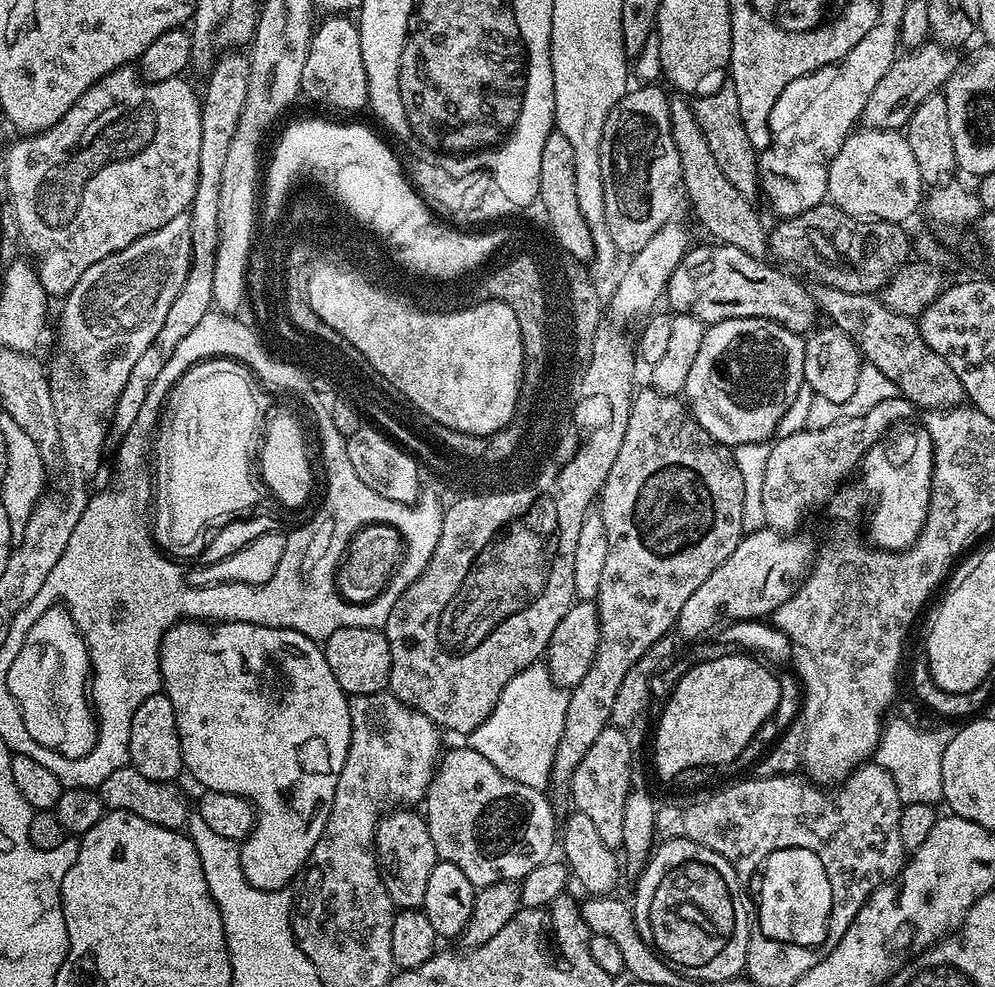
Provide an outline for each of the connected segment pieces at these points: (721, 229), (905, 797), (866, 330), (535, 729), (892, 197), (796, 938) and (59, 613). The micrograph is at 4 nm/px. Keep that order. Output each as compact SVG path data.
M676 94L668 101L670 110L670 134L674 138L674 146L678 150L680 163L680 182L683 195L692 203L692 212L696 220L709 232L713 241L738 246L750 258L764 260L769 255L768 232L760 225L756 212L752 209L753 201L744 196L730 182L726 182L726 174L718 162L714 162L714 154L710 154L710 146L706 146L706 134L698 126L698 120L689 103L683 95Z
M891 720L885 723L884 731L880 733L875 763L882 765L894 778L894 786L898 786L901 805L939 805L944 798L942 754L946 754L946 746L950 746L953 729L936 728L933 732L923 732L908 720Z
M816 284L811 289L817 309L829 316L835 327L842 329L858 346L861 357L867 363L878 366L890 382L894 382L899 395L920 410L929 408L954 408L965 403L964 387L950 370L950 366L930 346L924 344L917 321L911 315L903 316L892 308L887 308L875 295L862 292L847 292Z
M537 662L522 670L502 690L494 710L474 731L467 733L467 747L478 750L482 758L488 759L506 778L514 782L522 782L522 786L530 786L541 790L549 787L552 778L552 763L554 754L558 750L558 742L562 742L562 730L566 730L566 708L568 706L568 692L557 688L551 680L551 674L544 662Z
M861 127L844 140L844 147L828 163L827 199L859 220L908 222L925 192L924 179L916 172L914 153L899 131Z
M788 850L766 857L766 866L760 880L760 905L754 908L754 923L758 930L749 927L748 942L772 942L780 946L780 956L800 958L800 952L812 954L818 962L830 950L830 918L836 913L832 906L834 886L828 884L828 872L822 864L802 850Z
M57 606L46 610L46 614L42 614L34 626L30 626L30 634L26 634L22 650L18 650L18 658L14 658L8 675L8 689L20 707L20 717L30 738L71 760L90 754L96 741L96 717L90 703L90 644L84 641L84 636L85 633L72 621L67 607Z

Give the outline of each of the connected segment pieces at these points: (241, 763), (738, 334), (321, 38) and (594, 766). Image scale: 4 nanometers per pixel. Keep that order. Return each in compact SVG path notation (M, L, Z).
M181 620L164 635L160 643L160 678L162 691L174 706L187 775L192 775L201 784L201 789L240 796L249 800L256 809L256 826L248 839L240 844L242 872L246 874L246 880L258 890L279 892L287 889L288 883L303 873L318 838L322 838L326 818L330 818L330 806L334 806L334 786L338 786L338 774L342 774L342 766L348 757L352 733L349 697L342 690L342 686L338 686L338 678L330 674L330 662L326 662L323 647L317 641L289 628L267 628L242 622L218 624L202 620Z
M730 318L707 325L683 391L690 411L729 446L765 443L805 383L804 341L801 333L762 318Z
M328 14L325 20L315 25L310 50L306 54L306 66L302 66L302 82L300 91L306 97L309 96L316 104L325 104L328 108L337 108L340 112L356 112L359 108L367 109L368 79L366 78L366 66L362 62L362 42L360 30L355 23L348 21L344 14Z
M609 726L594 738L590 750L574 770L570 781L575 811L586 814L594 821L594 827L606 846L619 849L622 845L622 817L626 798L634 787L632 781L632 744L625 729Z

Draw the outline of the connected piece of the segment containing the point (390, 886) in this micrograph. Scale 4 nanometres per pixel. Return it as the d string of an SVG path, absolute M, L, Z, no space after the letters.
M392 810L381 819L376 828L376 859L380 862L380 874L397 909L423 909L430 870L438 862L434 842L430 838L428 822L416 810Z

